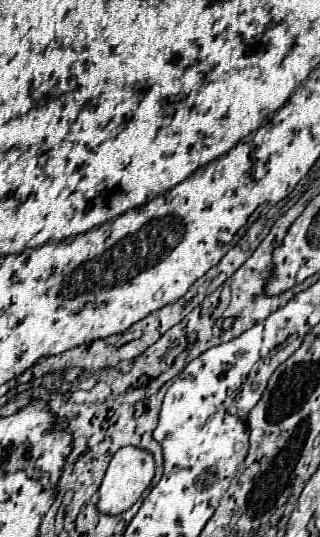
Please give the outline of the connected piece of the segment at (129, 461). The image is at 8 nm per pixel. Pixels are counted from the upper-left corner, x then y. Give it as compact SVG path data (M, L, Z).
M124 446L122 450L118 450L118 454L114 454L108 472L102 480L102 486L98 490L98 510L102 514L110 514L110 516L118 516L124 510L128 510L140 496L142 492L150 486L154 478L154 458L148 450L138 450L136 446Z

